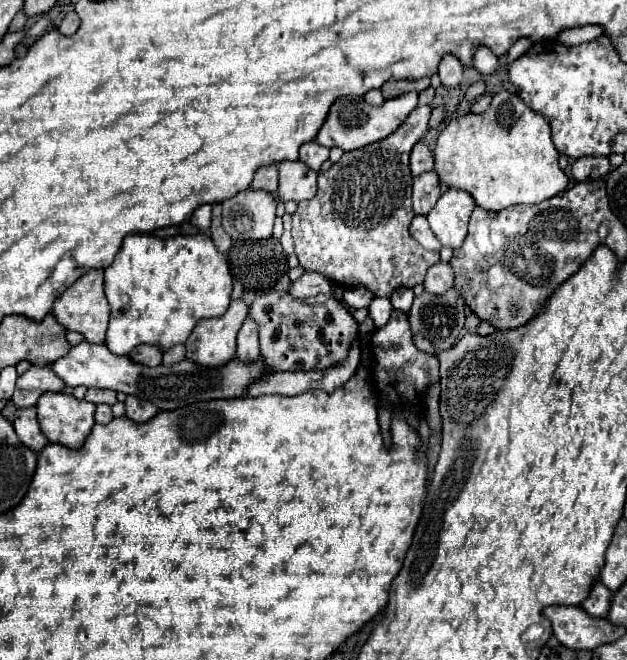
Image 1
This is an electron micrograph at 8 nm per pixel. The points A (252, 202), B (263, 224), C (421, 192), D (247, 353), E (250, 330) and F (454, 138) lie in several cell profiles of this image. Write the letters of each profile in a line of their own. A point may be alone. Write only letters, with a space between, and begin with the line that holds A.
A B
C
D E
F

